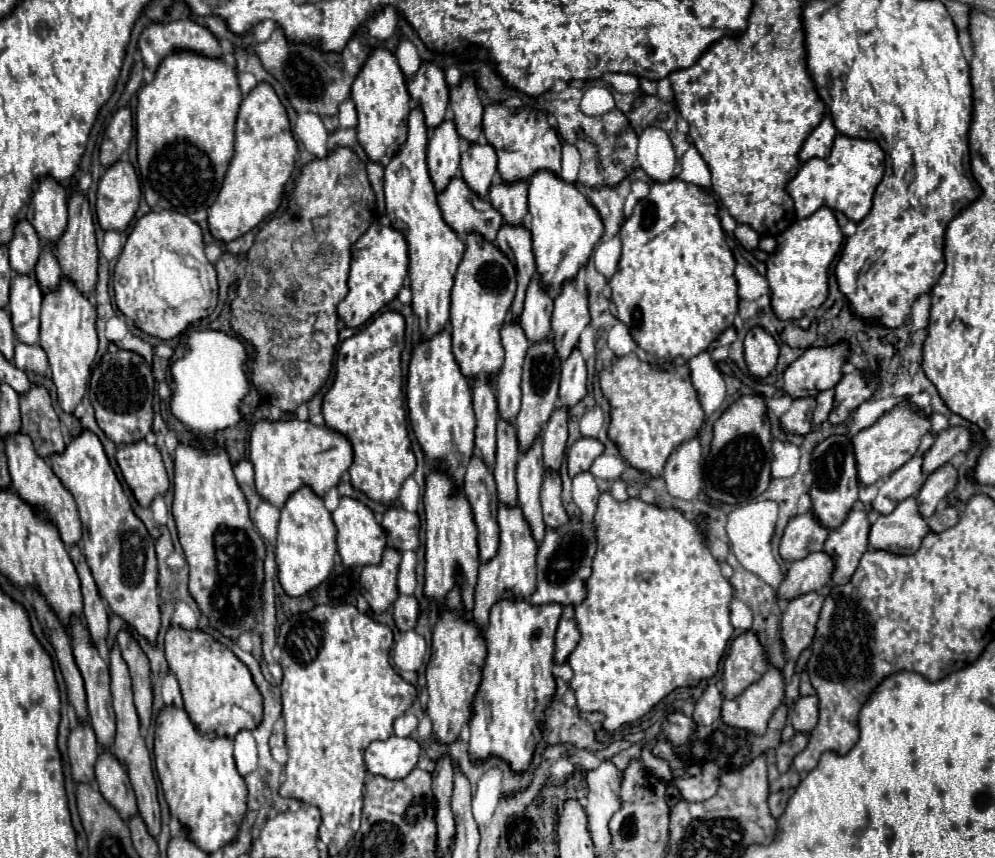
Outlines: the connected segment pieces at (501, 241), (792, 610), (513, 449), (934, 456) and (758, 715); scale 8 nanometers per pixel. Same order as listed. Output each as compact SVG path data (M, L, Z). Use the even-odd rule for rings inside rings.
M504 224L498 232L496 238L498 250L516 266L516 280L518 280L518 290L514 304L510 308L510 316L518 320L522 314L522 304L524 304L524 294L526 288L536 274L536 264L534 264L534 254L532 254L532 240L530 240L530 230L526 226L508 226Z
M816 592L806 594L804 598L794 598L782 616L782 648L786 660L798 660L800 652L806 650L814 638L818 614L824 598Z
M500 420L498 422L498 448L496 448L496 464L494 464L494 480L498 488L498 502L516 508L518 506L518 494L516 494L516 462L518 462L520 450L516 440L516 430L510 422Z
M956 426L956 428L948 428L948 430L936 434L932 446L922 454L924 476L942 468L954 454L968 452L968 448L970 448L970 430L968 428Z
M768 668L766 674L754 682L736 700L724 700L722 722L732 728L742 728L756 736L762 736L772 712L784 700L784 678L780 670Z

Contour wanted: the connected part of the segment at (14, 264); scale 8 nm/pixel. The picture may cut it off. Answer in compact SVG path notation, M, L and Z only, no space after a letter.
M24 220L14 228L14 238L8 244L10 268L14 274L34 274L34 266L40 256L40 240L36 238L36 230Z

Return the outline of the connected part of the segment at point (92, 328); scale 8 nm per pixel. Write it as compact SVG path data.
M60 280L60 286L52 294L44 294L42 316L40 316L40 346L48 356L52 382L58 392L58 406L72 414L76 406L82 402L86 384L90 378L90 366L96 358L98 336L96 336L96 308L84 298L76 286L68 280Z

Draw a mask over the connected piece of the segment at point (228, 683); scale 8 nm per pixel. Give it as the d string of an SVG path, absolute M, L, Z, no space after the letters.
M172 626L166 634L166 660L168 660L170 672L176 676L180 684L184 710L188 712L190 720L194 722L200 734L234 738L240 730L254 730L262 722L262 698L260 698L260 692L256 690L256 684L252 682L252 676L248 674L248 668L226 646L212 640L208 634L200 630L186 632Z

